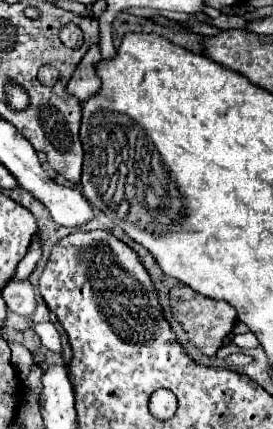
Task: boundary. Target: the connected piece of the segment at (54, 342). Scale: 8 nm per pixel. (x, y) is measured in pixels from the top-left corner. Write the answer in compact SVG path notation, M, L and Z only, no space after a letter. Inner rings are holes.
M43 322L43 324L37 324L33 330L39 334L39 338L41 338L41 344L43 344L43 346L47 346L49 350L53 350L53 352L59 352L59 354L61 354L59 332L55 330L55 326L53 326L51 322Z

